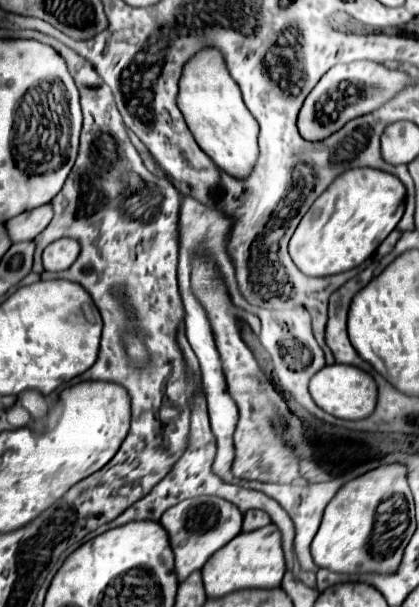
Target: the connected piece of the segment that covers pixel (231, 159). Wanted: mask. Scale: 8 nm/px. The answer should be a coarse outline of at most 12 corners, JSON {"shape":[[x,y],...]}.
{"shape":[[219,49],[183,65],[177,105],[219,169],[245,177],[259,125]]}

